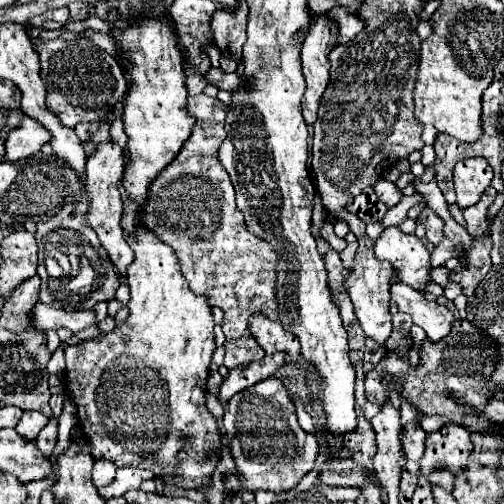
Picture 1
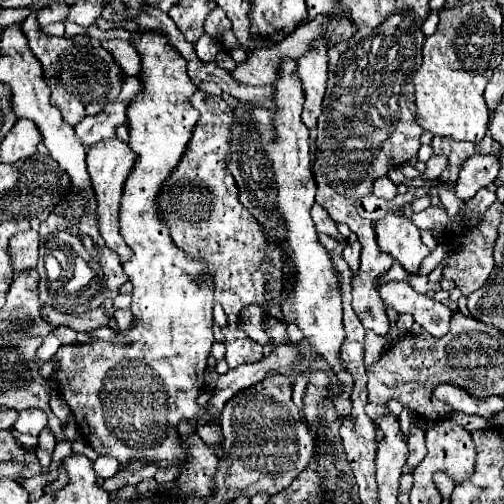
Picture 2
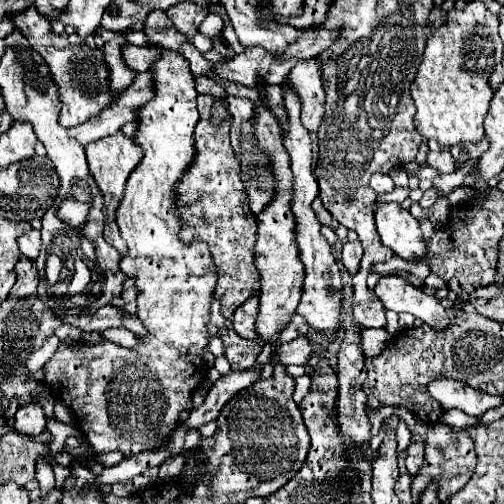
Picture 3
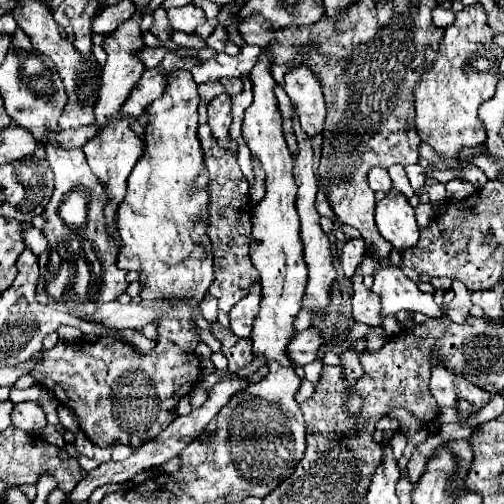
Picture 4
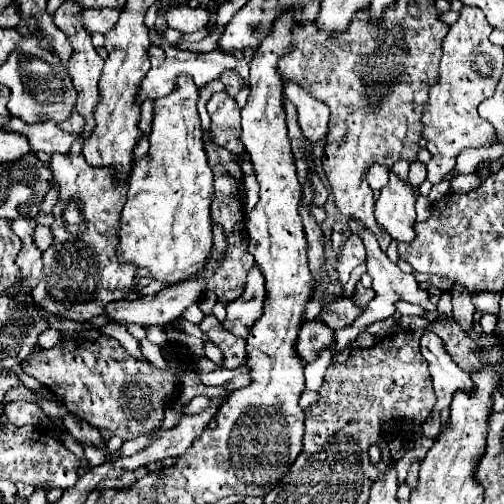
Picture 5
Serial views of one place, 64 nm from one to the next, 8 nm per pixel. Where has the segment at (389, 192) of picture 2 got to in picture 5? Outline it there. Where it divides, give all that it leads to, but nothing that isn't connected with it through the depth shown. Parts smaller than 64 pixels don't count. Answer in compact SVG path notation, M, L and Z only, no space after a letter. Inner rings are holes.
M372 164L368 170L368 184L372 190L384 188L388 184L388 168L382 164Z

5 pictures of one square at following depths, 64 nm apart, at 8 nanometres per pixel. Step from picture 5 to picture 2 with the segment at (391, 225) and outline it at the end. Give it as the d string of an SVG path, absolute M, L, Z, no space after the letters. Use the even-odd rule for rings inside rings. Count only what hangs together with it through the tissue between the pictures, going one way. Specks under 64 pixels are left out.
M388 210L374 228L380 250L392 254L392 258L398 260L410 274L416 274L420 262L430 254L430 250L422 244L420 230L414 222L408 216L398 214L398 210Z

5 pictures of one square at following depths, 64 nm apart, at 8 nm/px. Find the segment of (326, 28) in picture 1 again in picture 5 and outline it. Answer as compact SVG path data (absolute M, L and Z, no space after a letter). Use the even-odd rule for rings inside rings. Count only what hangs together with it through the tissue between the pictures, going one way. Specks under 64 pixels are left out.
M286 80L286 98L298 108L298 122L302 134L312 144L320 142L328 134L328 122L330 122L330 112L324 106L324 102L312 98L292 80Z

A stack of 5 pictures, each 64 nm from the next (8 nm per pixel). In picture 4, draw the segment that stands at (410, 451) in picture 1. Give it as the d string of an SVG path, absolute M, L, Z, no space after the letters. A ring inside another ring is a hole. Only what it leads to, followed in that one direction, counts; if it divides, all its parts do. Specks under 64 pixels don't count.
M414 452L412 458L410 458L410 462L408 462L408 480L410 480L412 484L414 484L414 482L420 478L420 474L424 472L424 464L426 464L426 458L424 458L422 454Z

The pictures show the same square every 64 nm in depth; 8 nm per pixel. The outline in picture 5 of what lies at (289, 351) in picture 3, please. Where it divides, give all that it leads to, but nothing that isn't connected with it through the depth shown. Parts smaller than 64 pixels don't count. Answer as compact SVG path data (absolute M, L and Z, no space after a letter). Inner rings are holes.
M306 320L300 328L296 350L304 362L312 362L332 342L334 342L334 330L332 328L328 328L322 320Z

